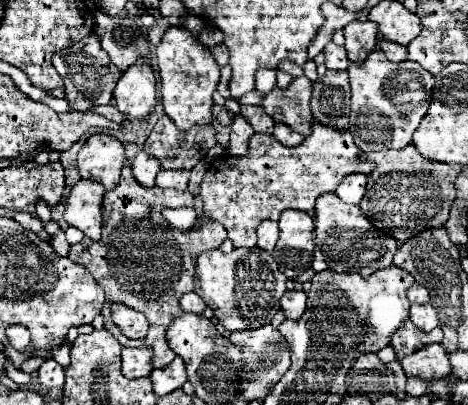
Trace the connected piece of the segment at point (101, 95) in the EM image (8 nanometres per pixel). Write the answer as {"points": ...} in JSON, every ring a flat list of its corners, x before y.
{"points":[[95,34,81,40,81,44,75,44,73,48,63,48,61,52,53,52,53,66,65,80,65,92,67,100,75,110,87,110,93,104,109,104,113,98,113,88,117,80,121,78,121,70,109,60,107,52,101,50,99,38]]}

